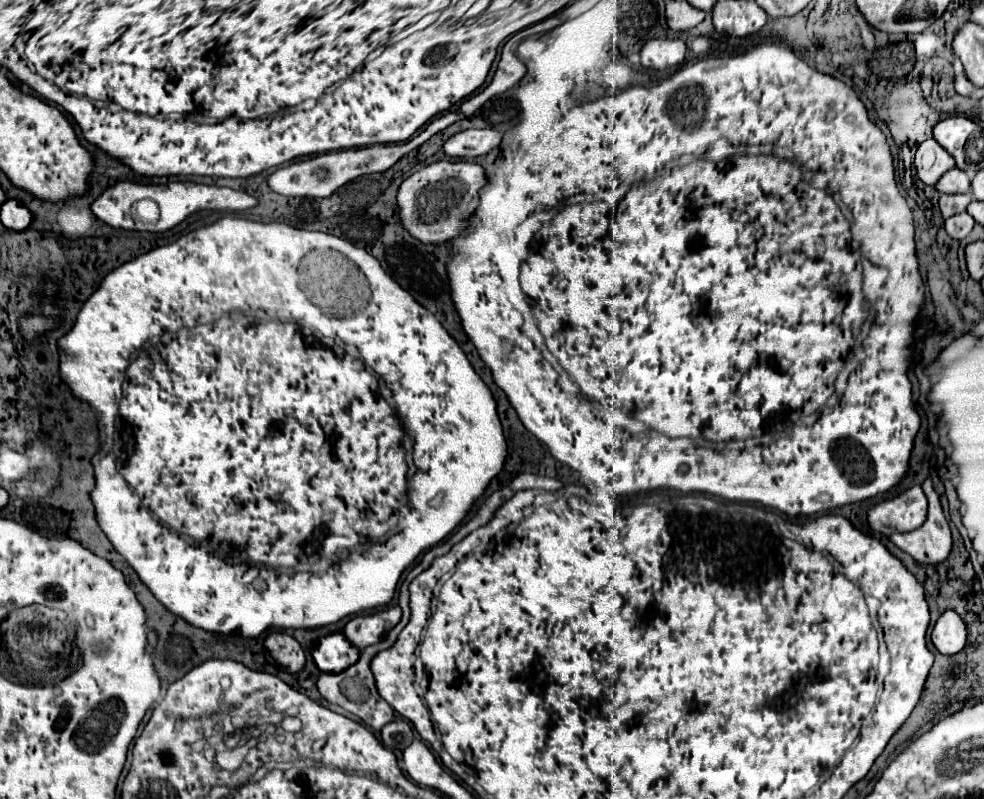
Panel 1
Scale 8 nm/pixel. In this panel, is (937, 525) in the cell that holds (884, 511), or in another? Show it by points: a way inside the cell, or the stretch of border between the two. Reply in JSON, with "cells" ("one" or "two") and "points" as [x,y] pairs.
{"cells":"two","points":[[890,537],[896,533],[907,533],[917,530],[927,521],[928,500],[921,486]]}

